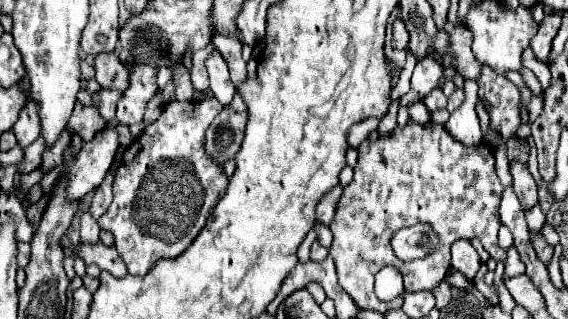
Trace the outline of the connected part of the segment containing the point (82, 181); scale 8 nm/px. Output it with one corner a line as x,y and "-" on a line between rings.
107,124
101,132
93,136
91,142
85,142
77,154
75,166
69,172
67,196
69,200
77,200
95,190
105,174
109,172
115,154
119,148
119,134
113,124

